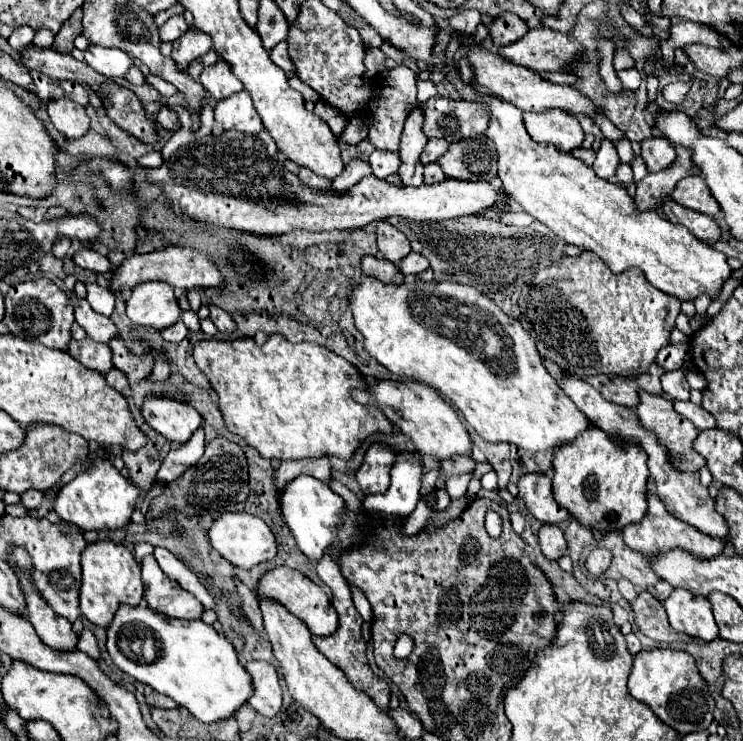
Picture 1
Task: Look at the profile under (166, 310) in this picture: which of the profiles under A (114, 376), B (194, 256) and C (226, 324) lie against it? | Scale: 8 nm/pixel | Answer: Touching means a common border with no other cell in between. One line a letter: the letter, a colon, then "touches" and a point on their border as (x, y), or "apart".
A: apart
B: touches (155, 280)
C: apart

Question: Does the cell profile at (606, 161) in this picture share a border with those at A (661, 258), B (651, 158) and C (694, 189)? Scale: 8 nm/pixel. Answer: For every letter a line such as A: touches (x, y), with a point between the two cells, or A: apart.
A: touches (598, 175)
B: apart
C: apart

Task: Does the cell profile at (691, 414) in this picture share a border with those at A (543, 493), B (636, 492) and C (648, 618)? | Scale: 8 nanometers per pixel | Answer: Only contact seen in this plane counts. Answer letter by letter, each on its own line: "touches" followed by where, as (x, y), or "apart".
A: apart
B: apart
C: apart

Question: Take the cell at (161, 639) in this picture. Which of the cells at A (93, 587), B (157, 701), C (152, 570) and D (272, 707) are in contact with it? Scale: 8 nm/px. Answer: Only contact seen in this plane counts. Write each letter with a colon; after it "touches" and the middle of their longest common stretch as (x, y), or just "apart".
A: touches (118, 608)
B: touches (161, 693)
C: touches (167, 615)
D: touches (251, 681)

